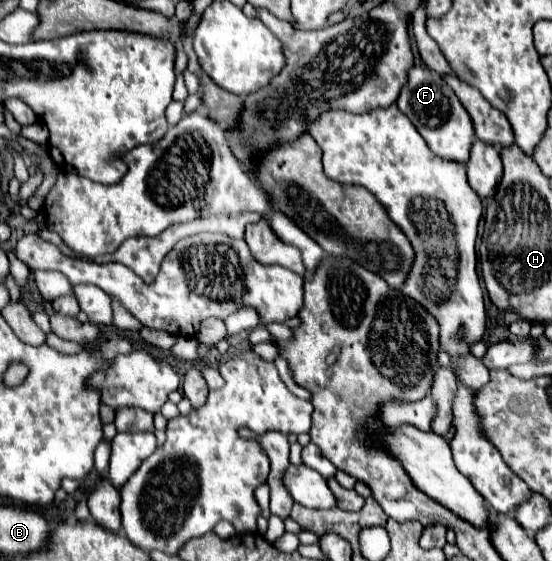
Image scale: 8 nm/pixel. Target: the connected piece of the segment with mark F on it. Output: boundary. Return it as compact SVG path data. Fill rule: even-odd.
M414 65L408 73L408 83L404 85L400 97L398 97L398 109L414 123L418 133L424 137L432 153L438 157L444 157L448 161L466 163L470 155L470 145L474 141L474 127L472 119L458 101L458 97L452 93L452 89L442 81L442 77L434 71L428 71L426 67Z

